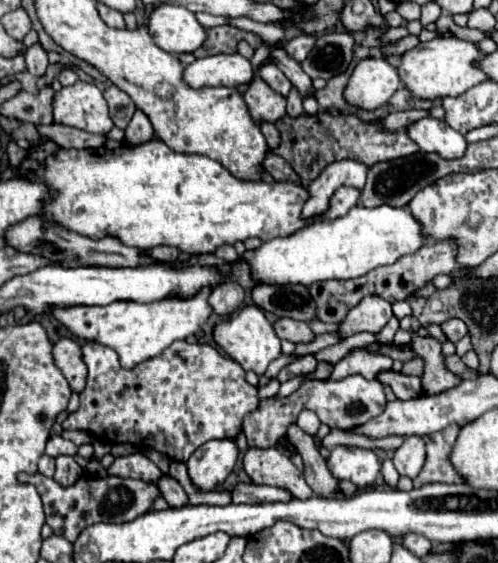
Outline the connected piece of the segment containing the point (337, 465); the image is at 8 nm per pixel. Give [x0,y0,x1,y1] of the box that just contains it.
[328,446,382,490]

